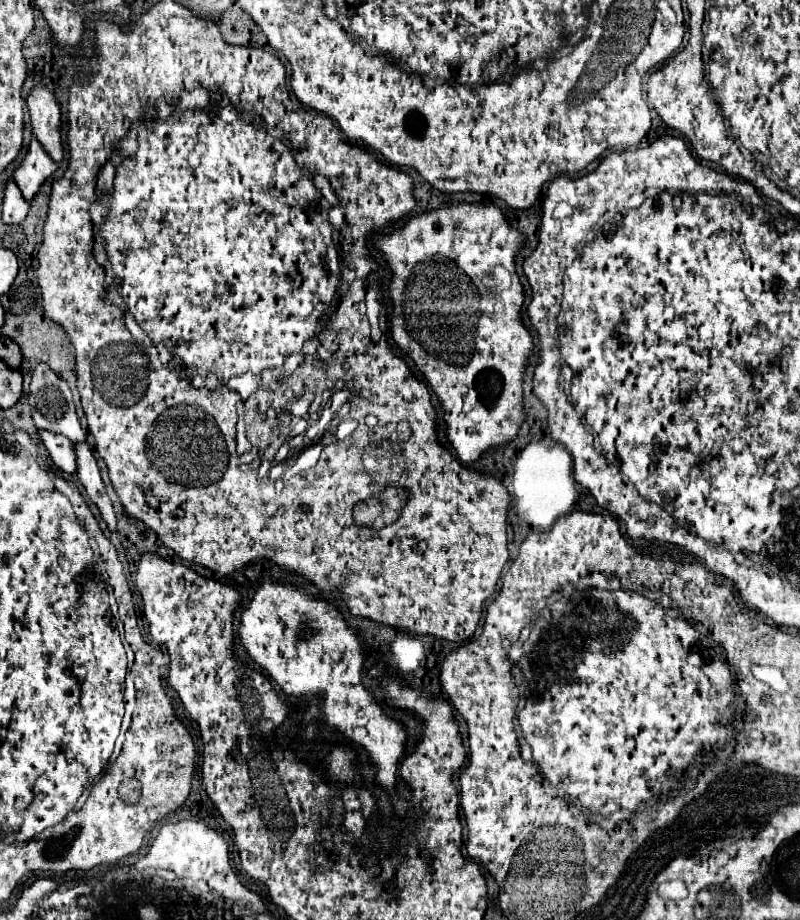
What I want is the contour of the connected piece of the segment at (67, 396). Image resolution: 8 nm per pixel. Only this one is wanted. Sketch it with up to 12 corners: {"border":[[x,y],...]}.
{"border":[[44,363],[28,403],[38,429],[84,441],[70,387]]}

